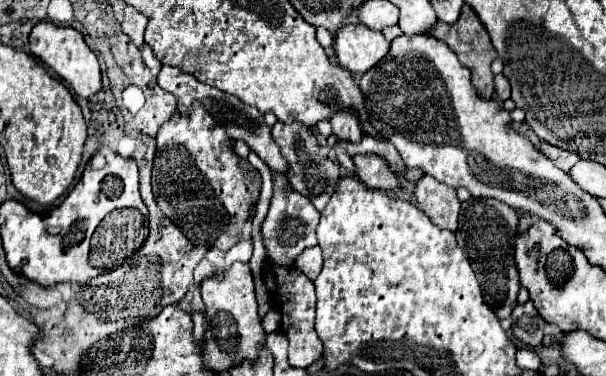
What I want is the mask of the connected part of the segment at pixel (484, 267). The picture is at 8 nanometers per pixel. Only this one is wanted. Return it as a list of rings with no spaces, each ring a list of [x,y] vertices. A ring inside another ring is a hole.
[[[472,197],[462,203],[460,227],[456,231],[458,245],[470,257],[484,299],[500,319],[510,317],[512,309],[516,307],[516,295],[520,289],[518,269],[514,265],[516,233],[518,233],[518,215],[512,207],[488,197]]]

